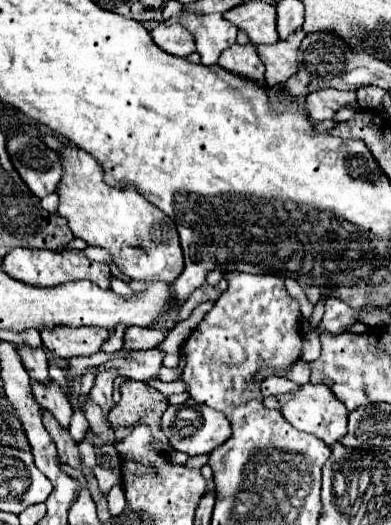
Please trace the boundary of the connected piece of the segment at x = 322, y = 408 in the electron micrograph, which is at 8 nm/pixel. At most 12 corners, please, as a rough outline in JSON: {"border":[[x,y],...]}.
{"border":[[326,385],[278,395],[288,423],[328,447],[346,435],[348,409]]}

